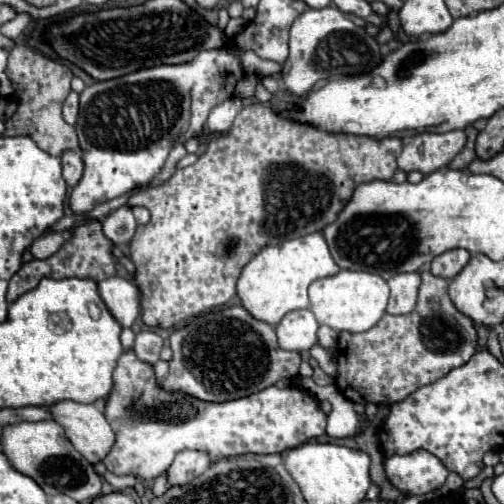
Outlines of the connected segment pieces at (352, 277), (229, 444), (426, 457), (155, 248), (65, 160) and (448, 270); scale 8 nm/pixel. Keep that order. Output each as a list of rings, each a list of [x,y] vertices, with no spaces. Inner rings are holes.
[[[341,269],[337,275],[313,281],[307,287],[307,297],[309,297],[309,307],[305,309],[313,311],[319,325],[327,325],[335,331],[363,333],[369,331],[369,327],[375,327],[377,321],[383,317],[389,299],[389,287],[385,279],[369,271]]]
[[[125,351],[117,367],[113,371],[113,389],[109,393],[109,399],[105,403],[105,419],[109,421],[113,433],[115,433],[115,445],[103,459],[105,467],[115,475],[135,475],[139,479],[155,479],[163,475],[169,469],[169,463],[175,459],[175,455],[183,449],[201,449],[209,451],[211,461],[219,461],[223,457],[243,455],[243,453],[283,453],[285,449],[293,449],[297,445],[307,443],[309,439],[325,435],[327,415],[321,411],[319,401],[305,389],[299,387],[267,387],[265,391],[223,401],[223,403],[211,403],[195,399],[181,391],[167,393],[155,379],[153,367],[141,359],[137,359],[135,351]]]
[[[419,449],[419,451],[413,451],[409,455],[391,455],[383,461],[383,469],[385,469],[385,475],[389,479],[389,483],[403,491],[405,495],[417,495],[417,483],[439,483],[439,477],[447,477],[449,475],[449,469],[435,457],[431,455],[429,451],[425,449]]]
[[[263,103],[247,105],[235,117],[227,135],[213,137],[193,165],[177,169],[165,183],[139,191],[129,199],[129,205],[143,205],[151,213],[151,221],[139,225],[131,239],[131,261],[137,267],[135,283],[141,287],[145,325],[169,329],[187,317],[231,301],[243,267],[265,245],[297,239],[333,223],[353,197],[357,185],[393,179],[401,149],[403,141],[399,137],[375,139],[367,135],[327,133],[313,125],[279,117]]]
[[[63,151],[61,165],[63,165],[63,179],[67,181],[69,187],[75,187],[83,175],[81,153],[79,151]]]
[[[451,249],[433,259],[431,273],[445,279],[453,279],[467,265],[467,261],[469,261],[467,249]]]

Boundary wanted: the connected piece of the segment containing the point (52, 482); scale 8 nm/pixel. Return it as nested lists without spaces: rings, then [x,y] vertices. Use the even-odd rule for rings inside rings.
[[[53,419],[37,423],[21,421],[13,425],[3,425],[1,445],[11,467],[31,477],[49,497],[63,493],[81,503],[101,495],[101,477],[93,471],[91,463],[85,457],[81,457],[81,453],[69,443],[69,439],[65,439],[63,427],[57,425]]]

